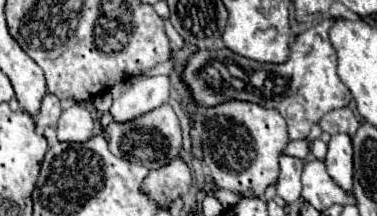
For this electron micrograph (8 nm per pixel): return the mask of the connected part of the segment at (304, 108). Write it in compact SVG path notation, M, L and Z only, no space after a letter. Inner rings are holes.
M324 19L324 21L316 23L316 27L310 27L310 29L302 31L300 35L296 35L290 45L290 59L286 63L250 61L242 55L232 53L226 47L222 47L218 51L196 51L188 59L188 63L182 71L182 81L190 87L192 99L198 107L216 107L218 103L226 103L230 99L254 101L260 107L276 109L286 119L290 141L306 139L312 125L316 125L322 119L322 115L326 115L330 109L346 107L352 99L350 89L336 75L336 59L338 57L336 57L336 51L328 39L328 31L334 23L336 23L336 19ZM210 59L220 61L222 77L228 73L228 79L224 79L226 87L222 87L222 95L212 91L200 75L202 67Z

